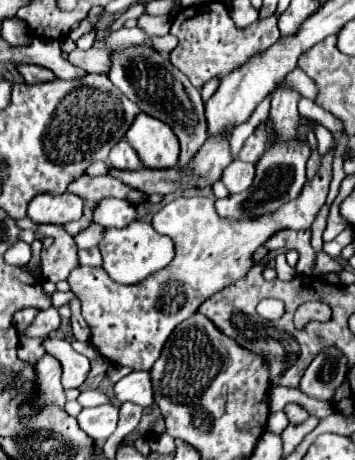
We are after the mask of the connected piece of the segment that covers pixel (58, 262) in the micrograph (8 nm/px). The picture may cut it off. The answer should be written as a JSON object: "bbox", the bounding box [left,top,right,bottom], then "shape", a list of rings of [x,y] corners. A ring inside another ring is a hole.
{"bbox":[35,224,79,282],"shape":[[[43,224],[40,225],[35,233],[35,239],[50,236],[53,244],[41,252],[41,264],[43,264],[43,278],[51,282],[67,280],[69,272],[79,264],[77,262],[77,246],[71,236],[61,225]]]}

